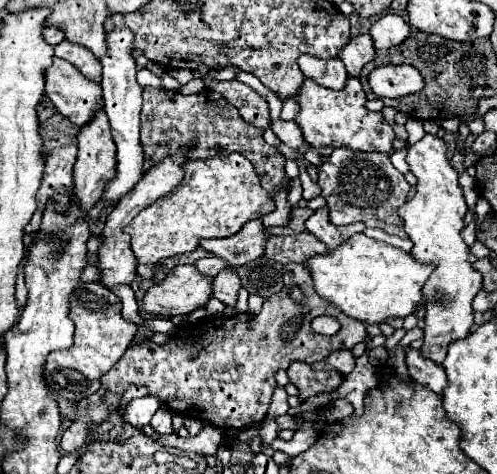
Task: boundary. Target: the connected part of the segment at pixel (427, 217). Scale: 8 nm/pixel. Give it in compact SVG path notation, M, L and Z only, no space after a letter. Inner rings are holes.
M425 135L419 143L409 145L407 163L411 173L417 177L417 193L411 201L399 207L399 217L403 219L403 229L413 241L411 255L421 263L433 263L435 271L425 283L425 343L421 347L423 357L443 363L447 347L451 341L463 339L469 335L473 325L471 301L481 289L481 273L473 269L469 261L469 247L461 237L465 229L467 205L457 181L457 171L447 161L447 147L443 139L435 135ZM437 289L451 297L449 303L437 299Z

